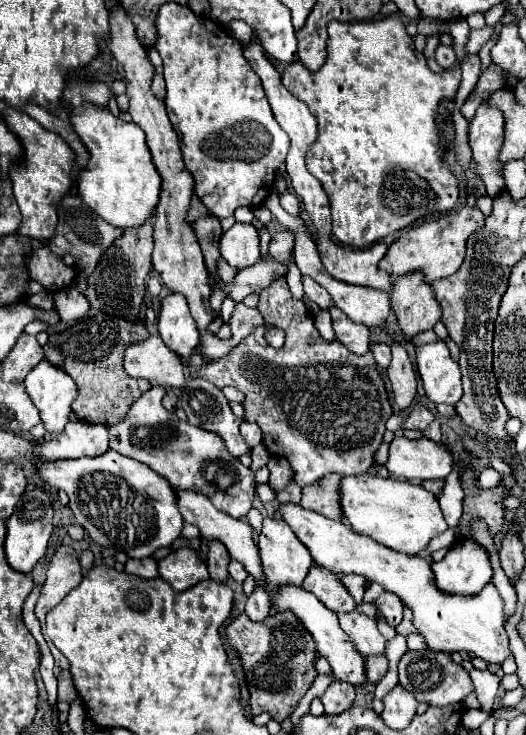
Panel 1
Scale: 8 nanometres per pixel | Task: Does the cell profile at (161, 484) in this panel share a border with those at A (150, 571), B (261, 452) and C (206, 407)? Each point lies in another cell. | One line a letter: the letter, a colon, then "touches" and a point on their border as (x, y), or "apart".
A: touches (141, 557)
B: apart
C: apart

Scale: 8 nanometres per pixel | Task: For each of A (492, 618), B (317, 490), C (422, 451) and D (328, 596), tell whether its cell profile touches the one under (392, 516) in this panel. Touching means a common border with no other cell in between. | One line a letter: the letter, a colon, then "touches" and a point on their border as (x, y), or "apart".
A: touches (376, 540)
B: touches (340, 499)
C: touches (405, 480)
D: apart

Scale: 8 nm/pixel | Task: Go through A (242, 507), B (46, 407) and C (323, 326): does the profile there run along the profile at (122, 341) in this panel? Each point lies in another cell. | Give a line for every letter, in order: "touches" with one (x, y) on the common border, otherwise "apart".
A: touches (131, 407)
B: touches (68, 375)
C: apart

